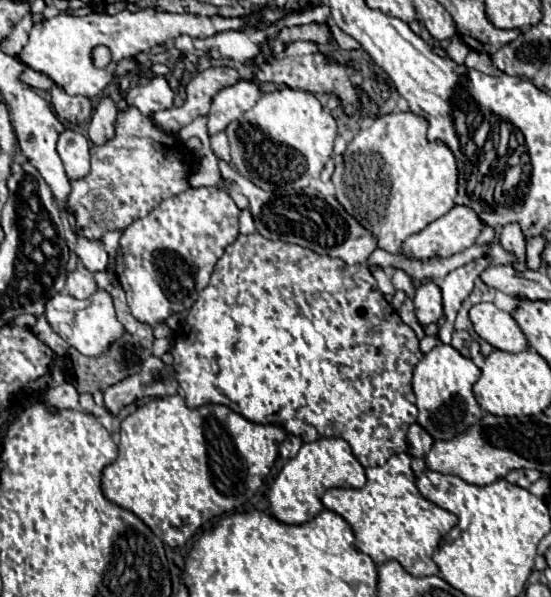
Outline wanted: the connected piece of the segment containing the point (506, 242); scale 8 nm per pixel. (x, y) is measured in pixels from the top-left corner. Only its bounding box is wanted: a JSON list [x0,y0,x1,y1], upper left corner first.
[499,224,527,272]

